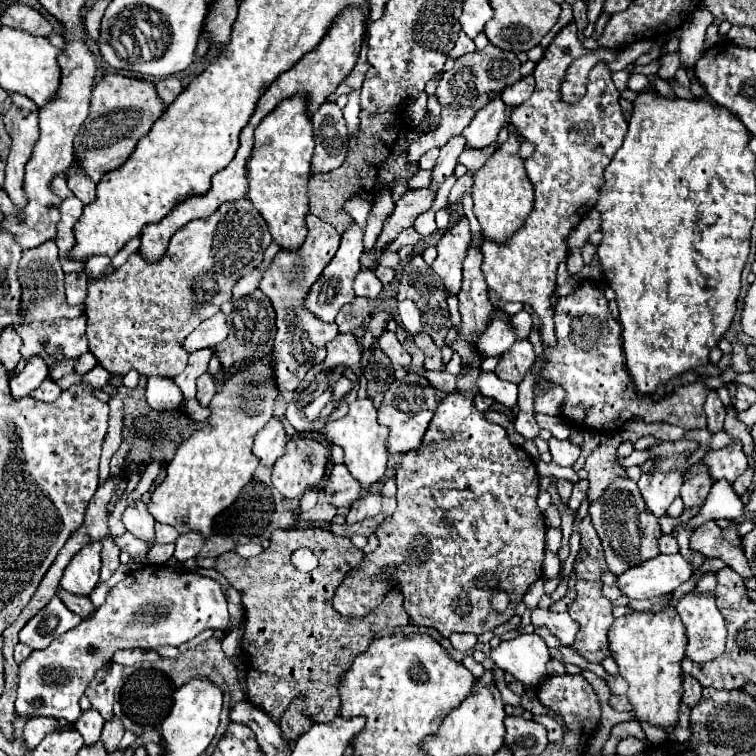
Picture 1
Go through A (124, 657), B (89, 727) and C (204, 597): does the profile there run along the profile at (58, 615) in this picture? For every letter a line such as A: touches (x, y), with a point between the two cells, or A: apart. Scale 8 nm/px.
A: apart
B: apart
C: touches (57, 637)

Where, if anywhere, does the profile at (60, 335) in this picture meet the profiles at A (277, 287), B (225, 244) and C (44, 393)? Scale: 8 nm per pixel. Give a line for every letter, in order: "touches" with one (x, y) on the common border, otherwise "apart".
A: apart
B: touches (85, 331)
C: apart

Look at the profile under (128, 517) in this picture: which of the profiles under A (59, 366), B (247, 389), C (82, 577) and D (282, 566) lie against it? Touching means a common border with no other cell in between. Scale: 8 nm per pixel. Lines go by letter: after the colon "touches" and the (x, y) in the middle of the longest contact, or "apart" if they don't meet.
A: apart
B: touches (150, 513)
C: apart
D: apart

